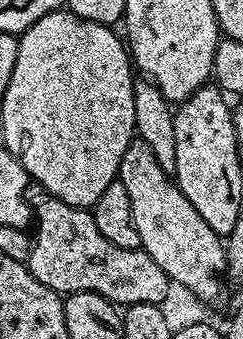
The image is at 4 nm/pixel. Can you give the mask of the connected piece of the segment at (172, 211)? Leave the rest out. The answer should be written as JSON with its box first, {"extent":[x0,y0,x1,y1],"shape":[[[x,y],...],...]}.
{"extent":[117,139,225,303],"shape":[[[136,139],[129,143],[129,147],[125,147],[125,155],[121,155],[121,167],[117,180],[125,183],[125,192],[129,194],[129,207],[133,207],[133,223],[137,223],[137,235],[141,235],[142,248],[151,256],[153,263],[157,263],[157,267],[161,267],[161,271],[165,271],[165,275],[172,281],[189,287],[189,290],[202,301],[212,303],[217,300],[219,292],[222,291],[223,285],[225,286],[224,238],[217,236],[213,227],[209,227],[209,223],[205,223],[205,219],[197,215],[193,203],[185,199],[185,195],[175,184],[172,174],[164,171],[157,163],[153,151],[149,151],[149,143]]]}

